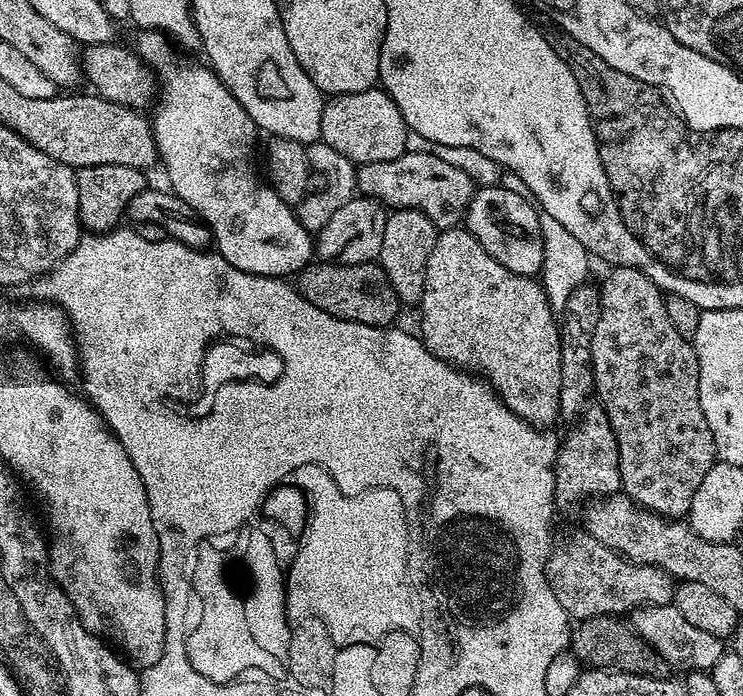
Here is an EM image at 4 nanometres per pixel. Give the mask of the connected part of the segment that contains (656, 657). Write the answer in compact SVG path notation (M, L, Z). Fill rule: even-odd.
M619 615L587 616L570 632L570 651L580 659L581 665L592 670L611 670L655 680L666 680L670 676L670 665L654 646L650 646L634 631L631 623Z

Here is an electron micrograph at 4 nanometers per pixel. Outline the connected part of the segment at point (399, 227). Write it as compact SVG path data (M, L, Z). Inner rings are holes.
M398 208L389 211L378 263L384 269L386 278L401 305L419 305L426 290L426 262L430 262L430 250L434 250L437 235L438 229L434 226L434 222L418 209Z

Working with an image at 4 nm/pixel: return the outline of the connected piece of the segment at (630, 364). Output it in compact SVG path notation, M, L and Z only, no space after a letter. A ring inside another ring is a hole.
M619 266L611 269L612 273L605 278L600 289L600 313L598 314L598 326L594 326L594 342L592 343L592 365L594 366L594 389L595 399L598 401L604 413L610 418L610 426L614 430L614 438L618 438L618 458L620 459L620 483L623 495L629 496L631 500L640 507L650 510L659 516L669 518L687 517L690 506L694 502L694 494L698 491L698 485L706 473L717 463L718 457L714 446L714 434L710 434L709 422L702 413L701 396L698 394L698 358L693 341L682 338L678 330L670 322L666 314L665 293L654 283L645 272L639 268L621 268Z

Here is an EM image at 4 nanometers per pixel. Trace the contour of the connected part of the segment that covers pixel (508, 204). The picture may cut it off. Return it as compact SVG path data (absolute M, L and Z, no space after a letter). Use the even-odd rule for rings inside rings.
M477 187L472 194L472 201L468 207L466 227L474 238L499 264L506 266L506 270L514 270L514 274L535 277L543 266L543 238L539 225L539 211L534 207L533 201L518 194L511 193L502 187Z

